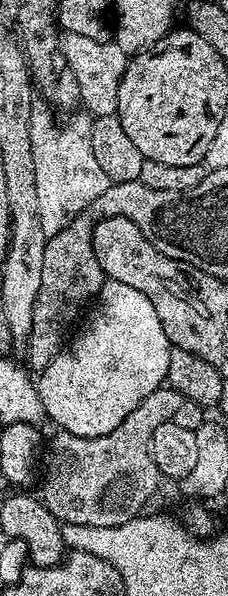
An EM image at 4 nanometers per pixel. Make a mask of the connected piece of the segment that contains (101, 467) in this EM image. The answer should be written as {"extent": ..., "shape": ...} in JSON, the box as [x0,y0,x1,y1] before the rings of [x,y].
{"extent":[42,387,185,527],"shape":[[[170,387],[156,389],[150,395],[114,427],[106,435],[97,437],[83,437],[82,435],[70,435],[63,431],[57,432],[52,446],[47,446],[46,464],[42,469],[42,481],[44,477],[44,493],[42,500],[45,507],[54,515],[56,520],[66,525],[82,525],[84,527],[118,527],[130,519],[141,516],[145,512],[144,504],[156,493],[156,488],[162,484],[160,472],[156,470],[154,459],[148,450],[150,439],[154,430],[162,427],[162,423],[170,421],[177,413],[178,407],[182,407],[185,401],[183,395]]]}

